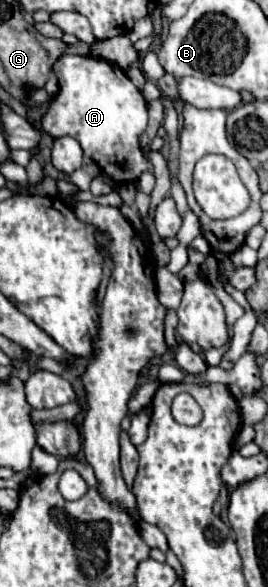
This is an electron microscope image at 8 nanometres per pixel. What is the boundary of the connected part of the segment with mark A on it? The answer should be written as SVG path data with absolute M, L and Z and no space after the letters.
M64 55L54 63L54 75L58 77L60 91L42 117L46 133L76 139L84 153L116 183L132 183L142 171L152 171L138 143L148 125L146 101L118 65L90 55Z

